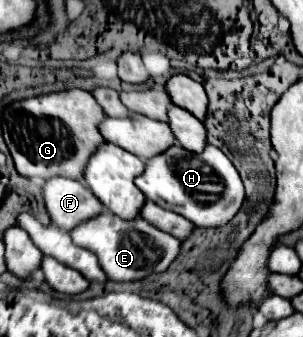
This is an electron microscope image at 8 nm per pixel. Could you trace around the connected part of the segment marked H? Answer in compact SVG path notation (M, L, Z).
M178 144L168 148L164 154L158 154L146 162L146 170L136 178L136 186L148 200L184 216L200 228L226 226L244 202L244 184L238 170L224 152L210 144L202 154L188 152Z

